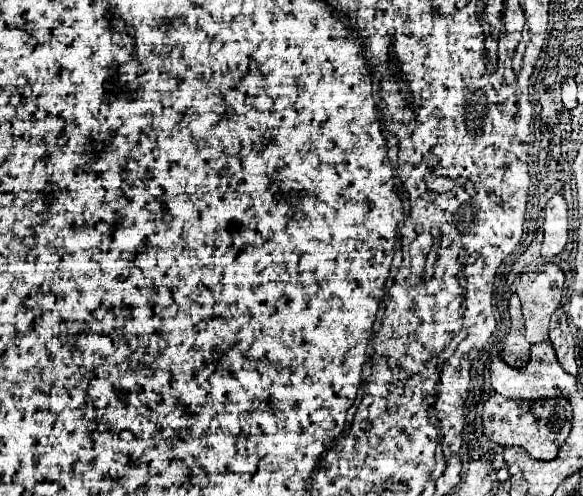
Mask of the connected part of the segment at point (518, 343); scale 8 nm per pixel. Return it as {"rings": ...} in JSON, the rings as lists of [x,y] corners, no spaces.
{"rings":[[[513,293],[509,298],[509,315],[511,317],[511,327],[505,347],[503,347],[503,361],[509,367],[525,367],[530,359],[531,345],[525,339],[525,325],[523,325],[523,314],[521,302],[516,293]]]}

